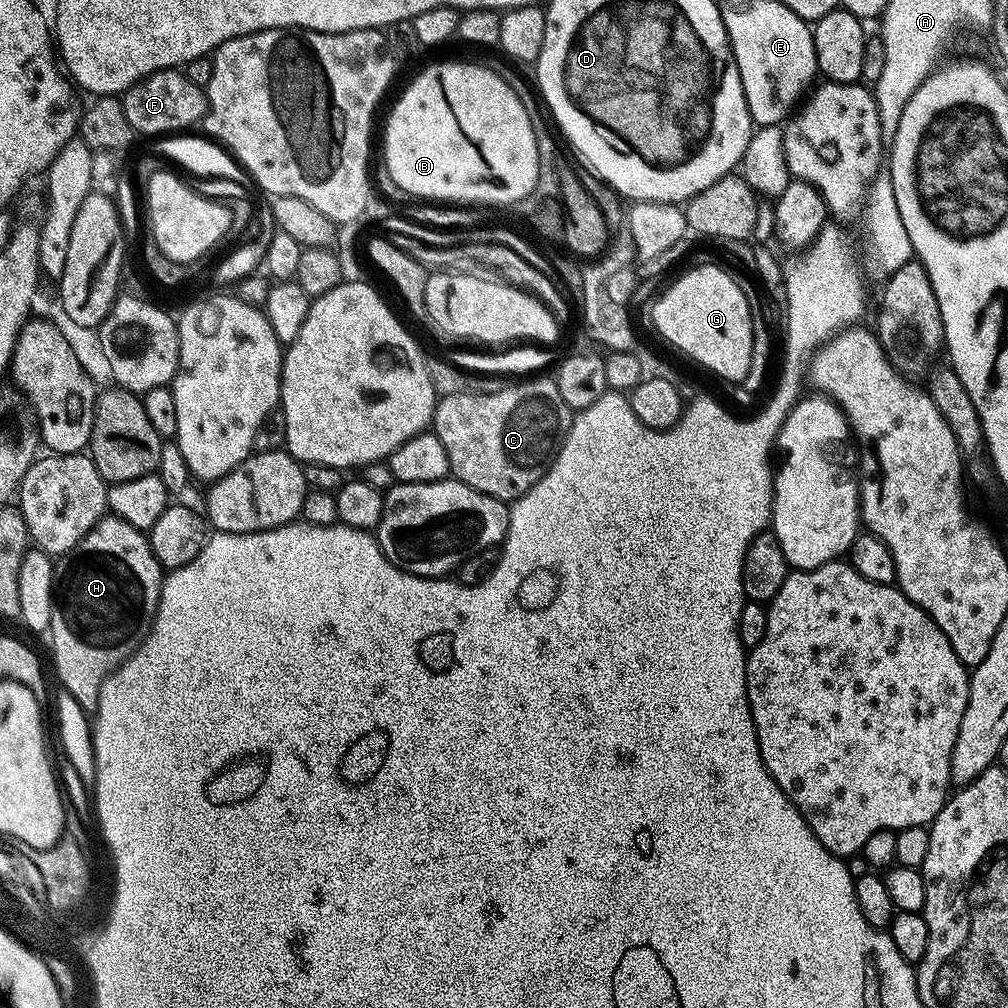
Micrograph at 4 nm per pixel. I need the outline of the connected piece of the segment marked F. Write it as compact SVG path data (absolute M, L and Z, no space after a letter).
M167 68L150 74L138 81L133 88L123 93L122 103L126 110L126 122L130 122L133 133L144 136L163 137L165 134L180 134L191 124L199 125L208 113L208 98L205 89L194 86L183 71Z

